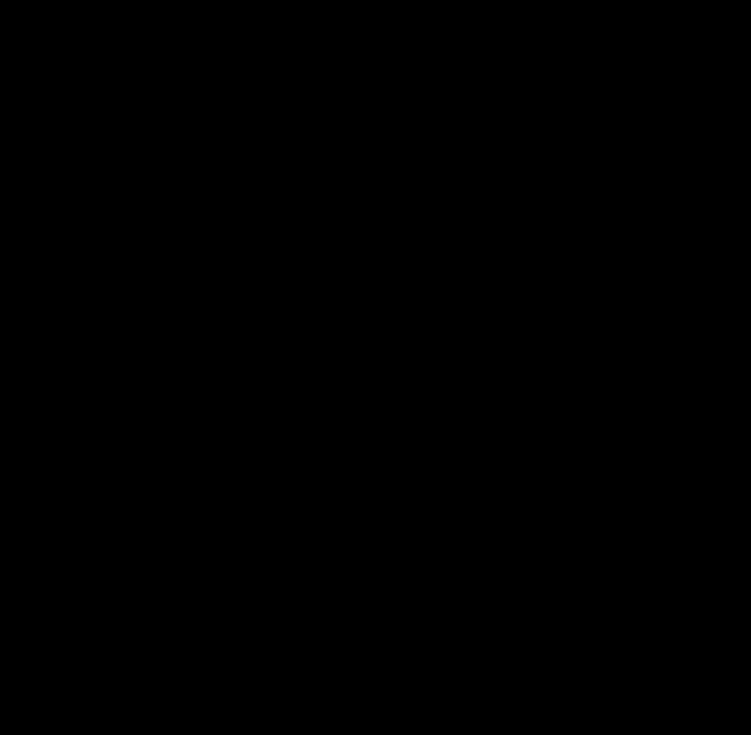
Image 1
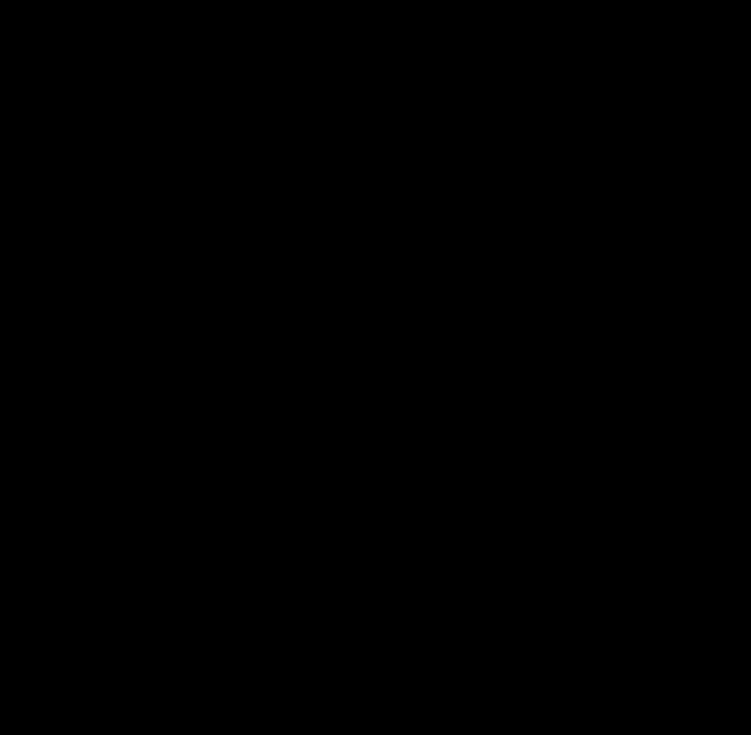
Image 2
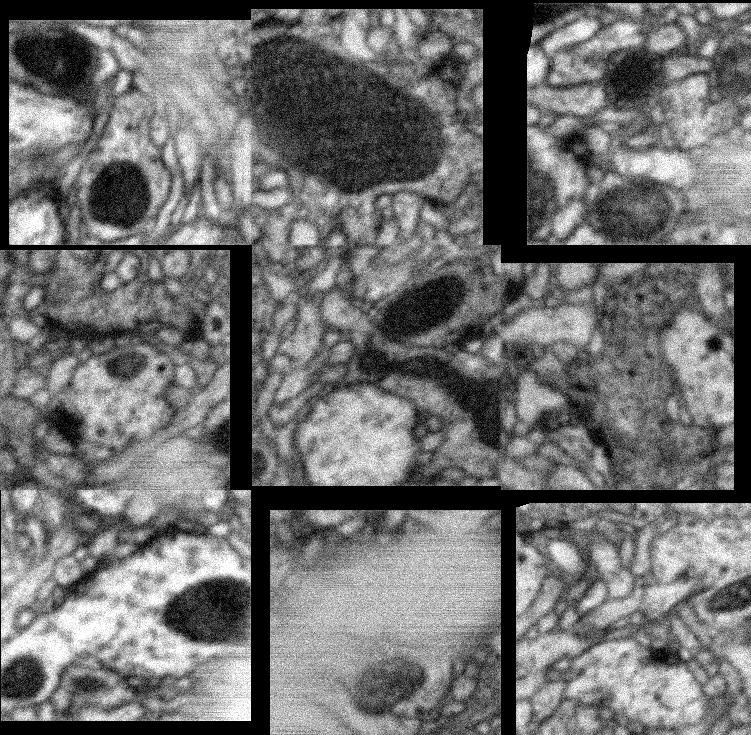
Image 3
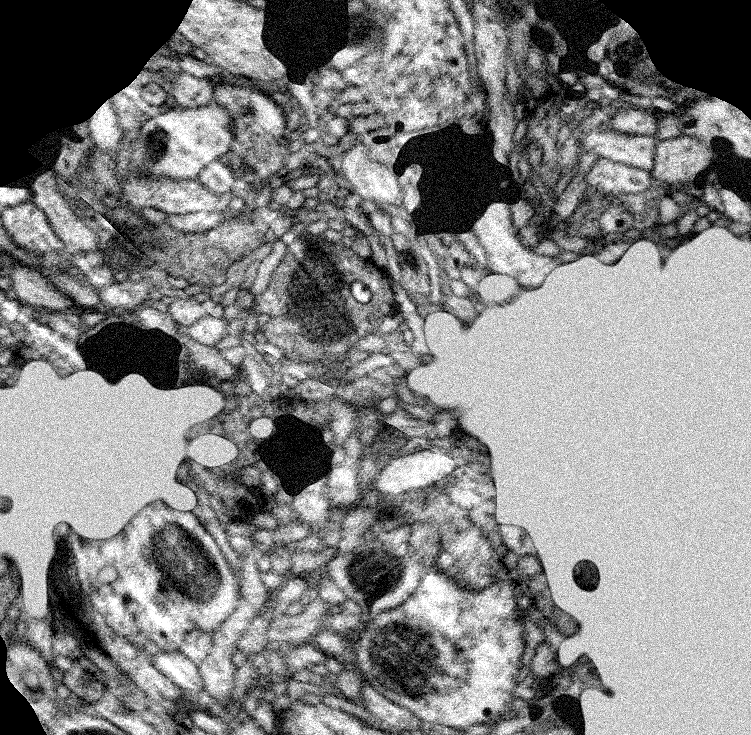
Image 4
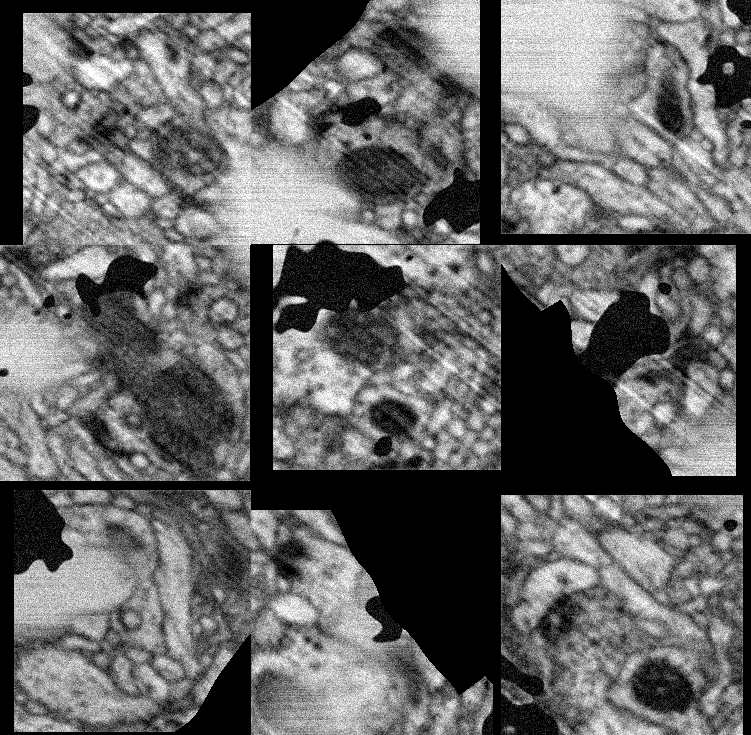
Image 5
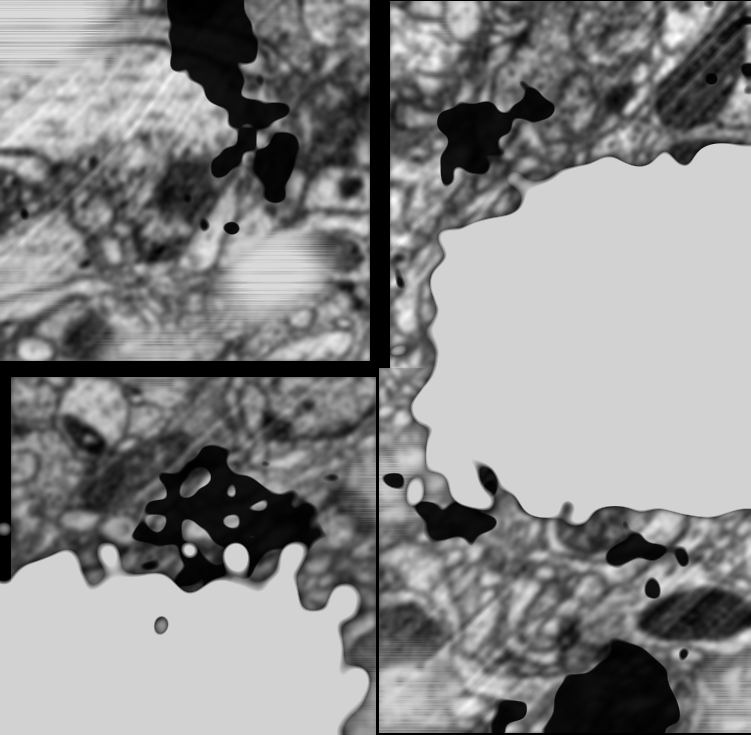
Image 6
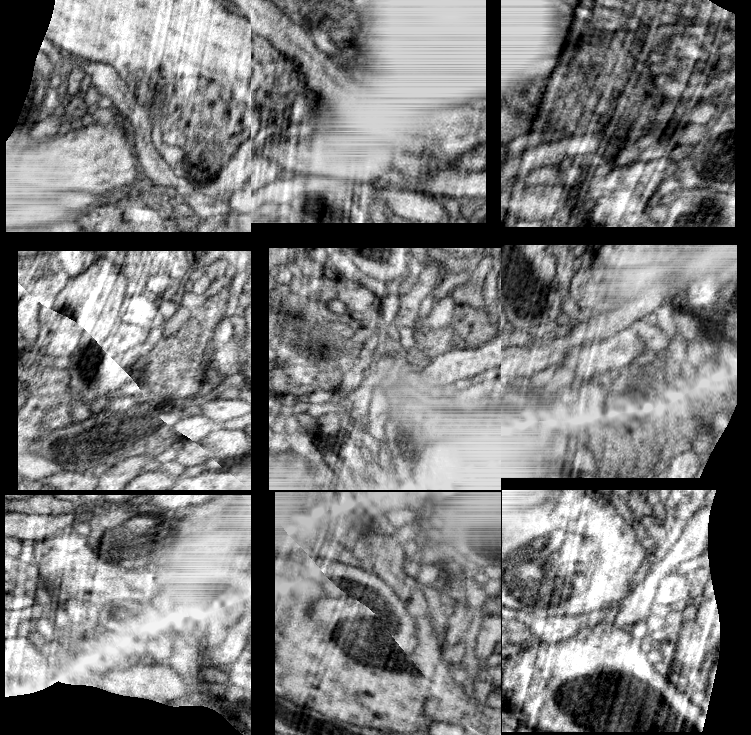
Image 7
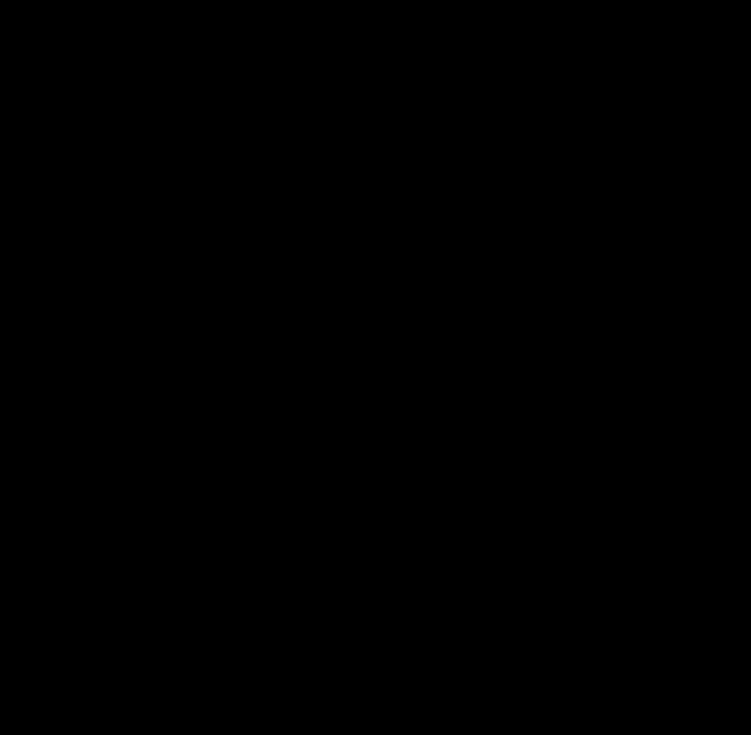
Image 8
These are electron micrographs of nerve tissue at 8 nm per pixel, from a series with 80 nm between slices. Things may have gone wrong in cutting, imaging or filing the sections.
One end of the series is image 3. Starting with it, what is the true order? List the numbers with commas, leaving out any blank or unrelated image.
3, 5, 4, 7, 6

